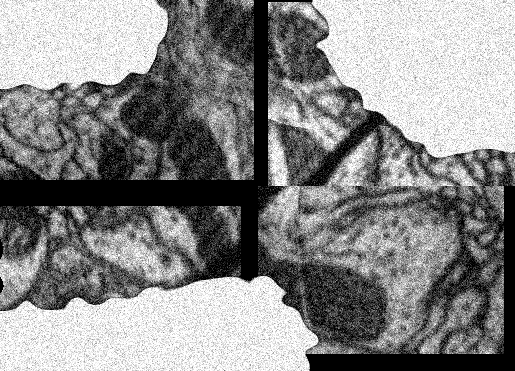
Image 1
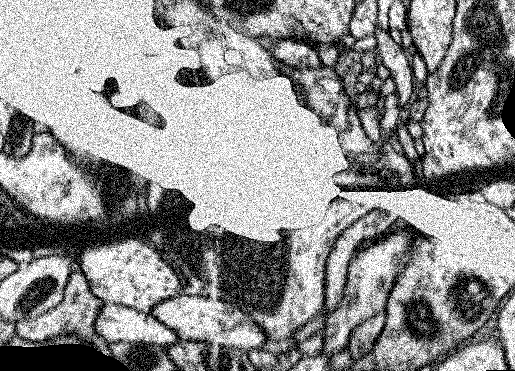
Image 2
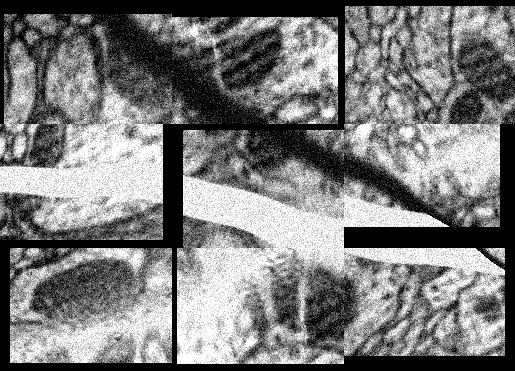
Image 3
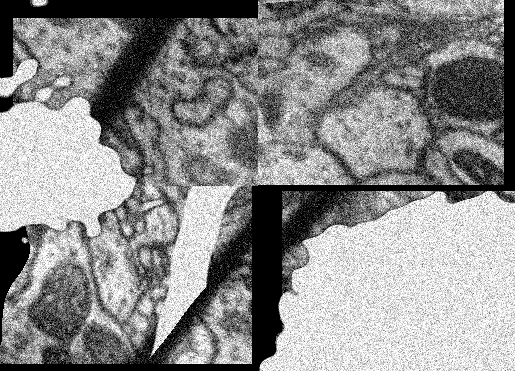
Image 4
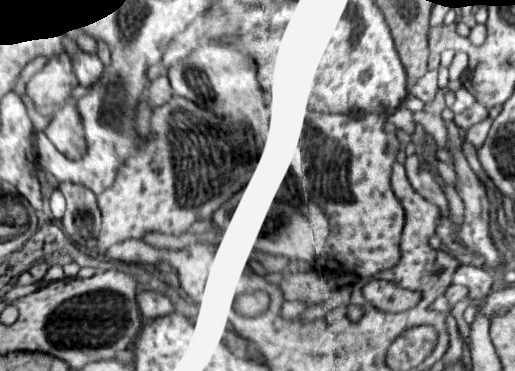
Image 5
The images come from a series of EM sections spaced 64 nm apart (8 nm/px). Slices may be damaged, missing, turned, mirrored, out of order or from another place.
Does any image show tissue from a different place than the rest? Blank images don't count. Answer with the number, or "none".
none

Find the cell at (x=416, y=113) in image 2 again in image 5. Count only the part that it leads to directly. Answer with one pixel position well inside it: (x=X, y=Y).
(x=475, y=136)

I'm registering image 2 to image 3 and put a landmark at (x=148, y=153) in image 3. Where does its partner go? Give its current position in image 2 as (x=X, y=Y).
(x=91, y=202)

